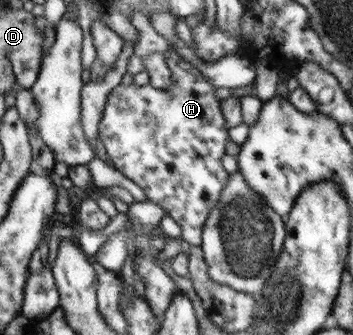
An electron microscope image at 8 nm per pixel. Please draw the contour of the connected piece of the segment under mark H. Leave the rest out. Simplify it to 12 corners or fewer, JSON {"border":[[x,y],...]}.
{"border":[[170,49],[172,86],[118,85],[112,166],[201,245],[229,173],[217,89]]}

